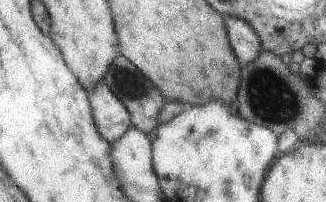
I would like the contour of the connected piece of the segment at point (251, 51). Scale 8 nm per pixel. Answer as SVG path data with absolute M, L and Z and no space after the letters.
M223 17L223 23L227 29L229 45L231 45L239 65L244 66L255 60L262 47L252 27L247 22L237 18L227 19L227 17Z

